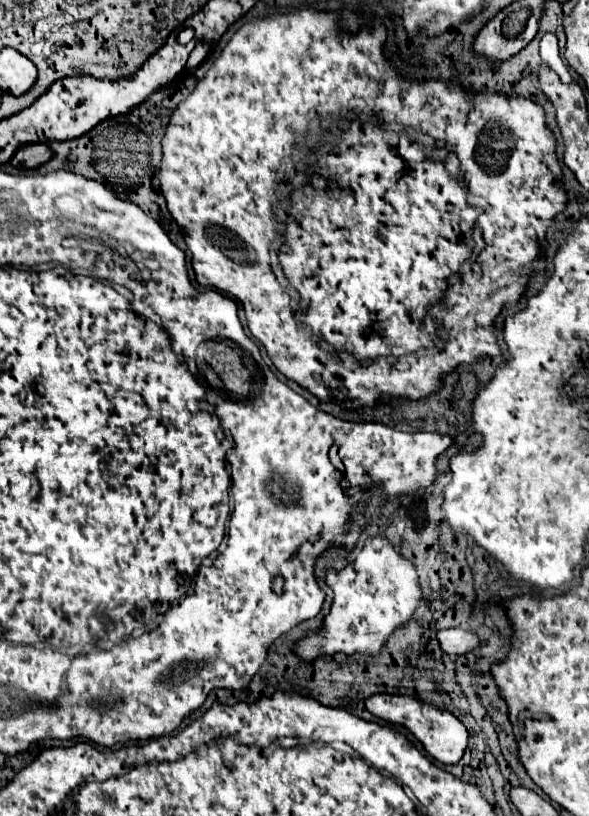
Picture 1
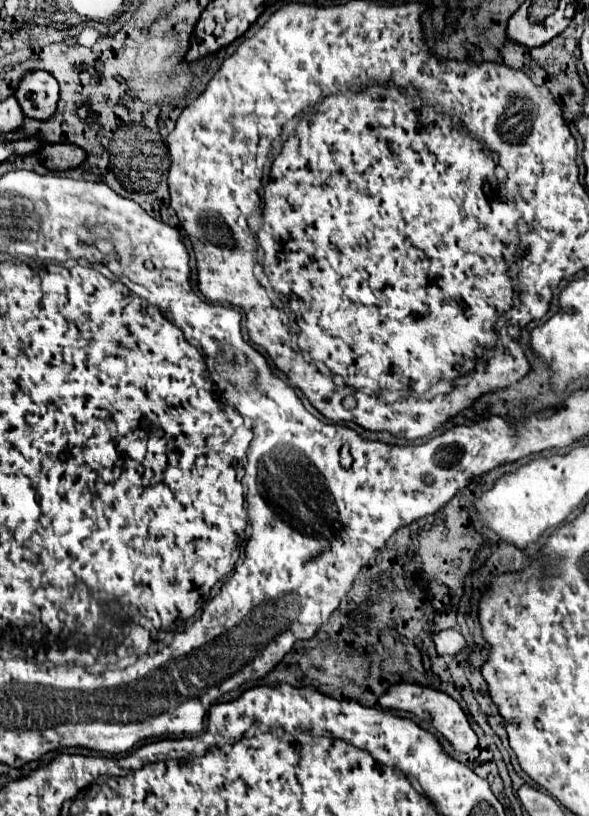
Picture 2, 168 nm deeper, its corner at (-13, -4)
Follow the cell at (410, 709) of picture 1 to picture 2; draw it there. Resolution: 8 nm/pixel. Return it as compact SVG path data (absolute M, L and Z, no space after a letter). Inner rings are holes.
M399 683L395 687L391 687L385 695L379 697L379 705L385 711L407 711L413 713L415 717L419 717L421 721L429 723L431 727L435 727L451 745L455 751L461 753L471 753L473 749L477 749L477 735L471 729L467 715L463 713L463 709L459 707L459 703L455 699L451 699L449 695L429 689L429 687L421 687L421 685L411 685L411 683Z

